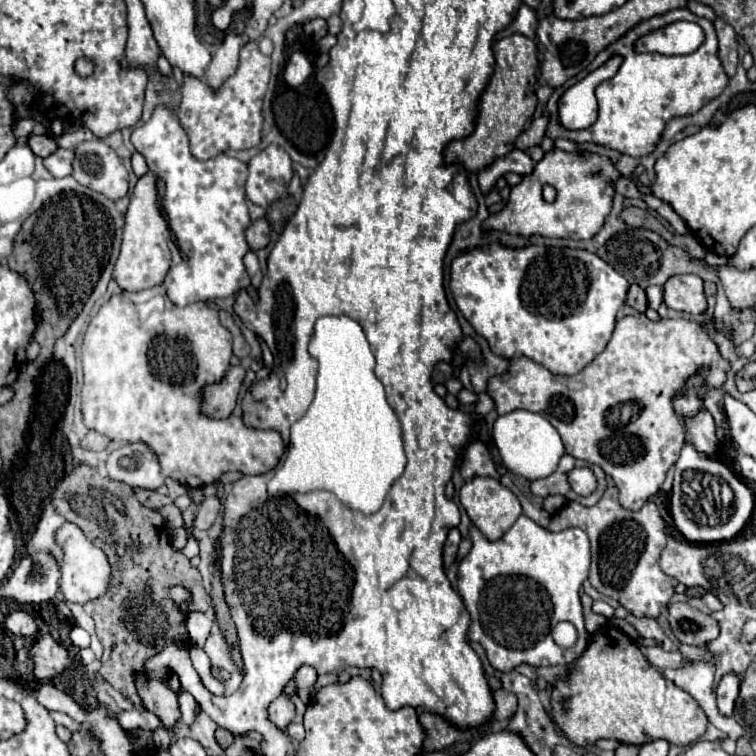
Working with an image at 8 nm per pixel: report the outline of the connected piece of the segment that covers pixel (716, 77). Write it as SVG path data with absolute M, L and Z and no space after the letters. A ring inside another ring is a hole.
M686 8L670 10L666 14L654 16L646 22L640 22L634 26L634 30L626 32L618 42L610 44L604 52L608 54L620 54L624 58L620 70L616 72L614 78L602 82L598 86L598 106L600 106L600 116L594 126L584 128L584 130L568 130L560 124L556 104L560 98L560 88L556 88L546 104L548 114L550 114L550 124L546 130L546 136L550 138L568 138L574 142L596 142L608 148L614 148L618 152L630 154L630 156L644 156L654 150L664 126L668 120L676 116L690 116L696 114L704 104L714 100L716 96L722 94L722 90L728 84L728 76L722 68L722 62L718 58L718 38L714 32L714 24L706 18L698 18ZM676 20L688 20L696 22L702 30L706 40L700 44L696 52L684 54L684 56L664 56L664 54L638 54L634 50L636 38L666 26Z

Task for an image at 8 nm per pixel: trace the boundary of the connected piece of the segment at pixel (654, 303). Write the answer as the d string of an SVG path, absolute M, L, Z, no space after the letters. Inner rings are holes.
M648 286L646 298L648 298L648 308L658 310L658 306L662 304L662 288L660 286Z

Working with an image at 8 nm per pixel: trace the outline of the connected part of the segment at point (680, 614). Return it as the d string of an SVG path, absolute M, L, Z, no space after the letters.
M686 602L670 604L668 624L672 634L682 644L690 644L690 646L704 646L720 634L720 626L710 614L704 614L702 610Z

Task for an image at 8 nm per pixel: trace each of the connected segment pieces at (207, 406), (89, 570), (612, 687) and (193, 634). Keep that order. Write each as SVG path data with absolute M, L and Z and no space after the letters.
M232 366L220 382L202 388L202 414L210 418L228 418L236 406L238 390L244 380L244 368Z
M62 524L56 530L54 536L56 544L60 544L62 552L64 552L64 572L60 578L60 586L64 592L64 598L68 602L76 602L76 604L86 604L88 600L94 600L98 596L102 596L106 592L106 584L110 580L110 564L108 558L104 556L102 550L98 550L76 524Z
M602 626L592 636L588 648L574 662L574 674L568 682L556 682L552 690L552 712L554 722L564 730L566 738L580 748L592 746L600 738L634 746L662 738L670 744L688 746L708 726L708 718L698 702L662 678L640 654L638 643L626 638L614 626Z
M190 612L186 624L188 624L192 646L202 648L206 638L208 638L208 634L210 634L210 620L206 618L204 612Z

